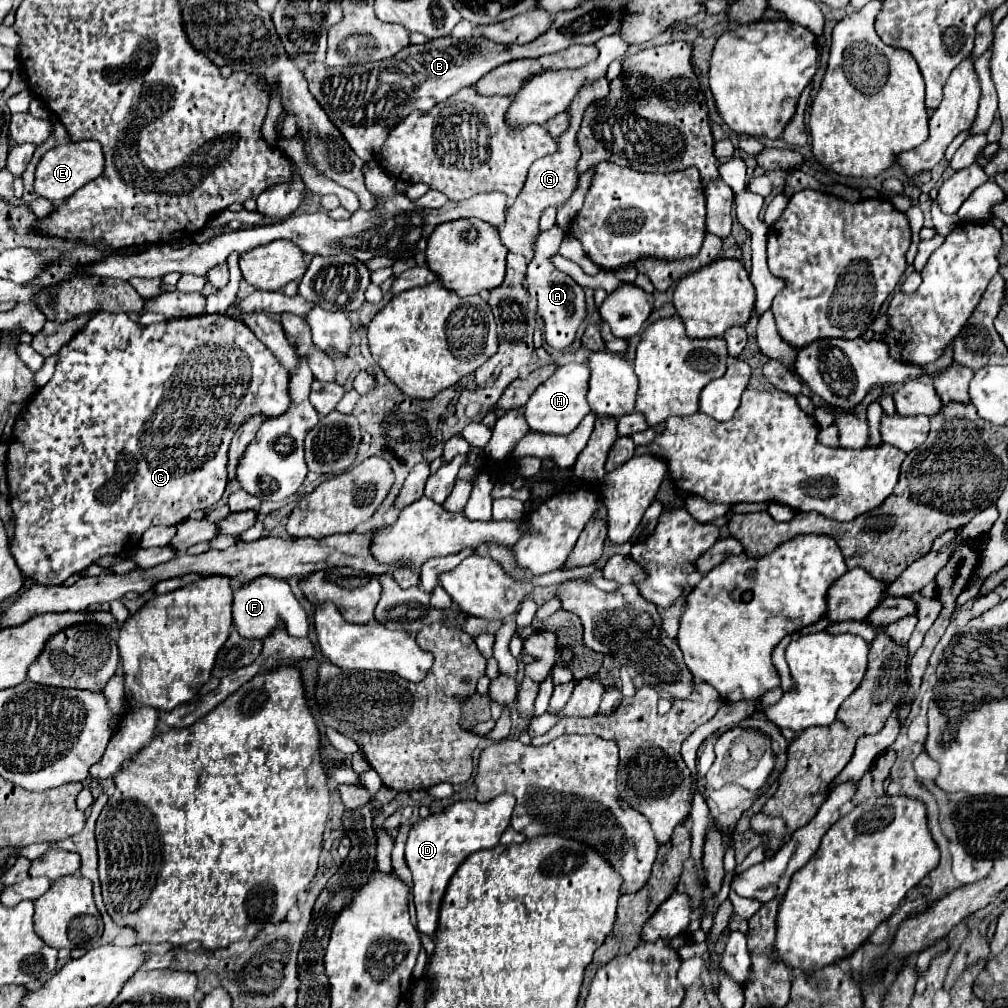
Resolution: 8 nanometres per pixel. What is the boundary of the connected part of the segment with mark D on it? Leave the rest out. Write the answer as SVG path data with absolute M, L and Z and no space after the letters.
M505 793L487 803L457 801L449 805L445 811L413 823L405 845L405 861L413 873L413 897L417 909L417 925L421 933L435 933L441 899L445 895L451 875L471 853L499 845L499 837L509 827L513 807L515 797Z

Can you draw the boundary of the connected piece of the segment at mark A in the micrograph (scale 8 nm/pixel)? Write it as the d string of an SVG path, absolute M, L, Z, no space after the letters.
M537 237L535 243L535 257L531 259L525 275L525 289L531 299L537 301L537 315L545 323L545 341L553 349L565 349L571 347L575 341L575 335L579 331L579 323L585 321L587 307L585 307L585 291L579 283L573 281L571 275L559 271L551 259L559 253L563 237Z

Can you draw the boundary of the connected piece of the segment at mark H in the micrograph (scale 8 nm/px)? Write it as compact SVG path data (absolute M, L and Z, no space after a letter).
M569 363L569 365L557 367L555 373L533 391L533 395L525 405L525 419L529 429L535 433L549 433L549 435L571 433L579 425L579 421L591 411L585 399L589 389L587 383L589 383L589 367L585 363L583 365Z

